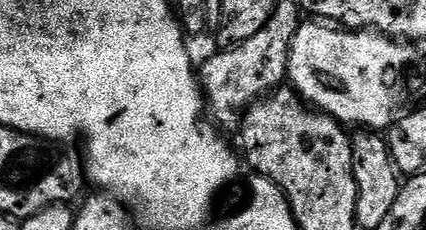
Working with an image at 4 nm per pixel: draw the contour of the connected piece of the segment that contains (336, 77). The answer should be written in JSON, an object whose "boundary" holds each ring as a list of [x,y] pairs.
{"boundary":[[[306,21],[290,43],[288,83],[311,108],[331,115],[337,123],[386,129],[399,114],[400,94],[393,73],[406,55],[407,48],[399,40],[373,29],[343,29],[326,21]]]}

